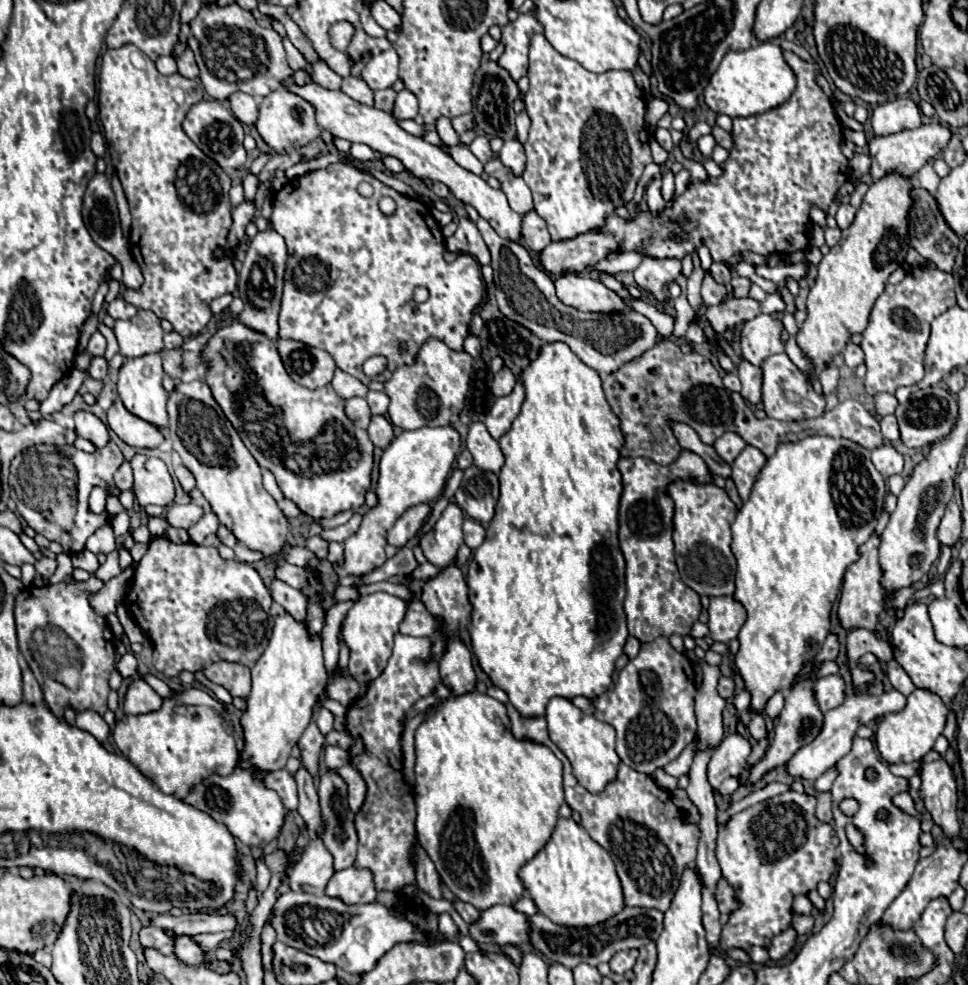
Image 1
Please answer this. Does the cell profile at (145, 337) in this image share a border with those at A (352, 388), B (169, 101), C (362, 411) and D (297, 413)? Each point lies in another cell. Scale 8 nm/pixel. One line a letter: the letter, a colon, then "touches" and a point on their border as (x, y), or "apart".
A: apart
B: touches (153, 312)
C: apart
D: apart

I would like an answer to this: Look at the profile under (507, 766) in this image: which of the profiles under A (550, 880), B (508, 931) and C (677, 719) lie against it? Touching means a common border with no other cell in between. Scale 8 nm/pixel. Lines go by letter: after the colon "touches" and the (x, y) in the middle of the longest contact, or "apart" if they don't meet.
A: touches (534, 856)
B: touches (495, 905)
C: apart

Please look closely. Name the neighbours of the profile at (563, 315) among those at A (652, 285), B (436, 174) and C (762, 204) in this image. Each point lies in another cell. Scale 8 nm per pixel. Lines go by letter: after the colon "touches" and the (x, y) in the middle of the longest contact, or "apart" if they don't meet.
A: apart
B: touches (497, 232)
C: touches (544, 270)

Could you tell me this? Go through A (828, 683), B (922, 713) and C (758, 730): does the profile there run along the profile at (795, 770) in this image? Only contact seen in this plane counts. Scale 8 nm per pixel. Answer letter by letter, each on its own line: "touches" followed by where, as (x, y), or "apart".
A: touches (836, 706)
B: touches (895, 711)
C: apart

